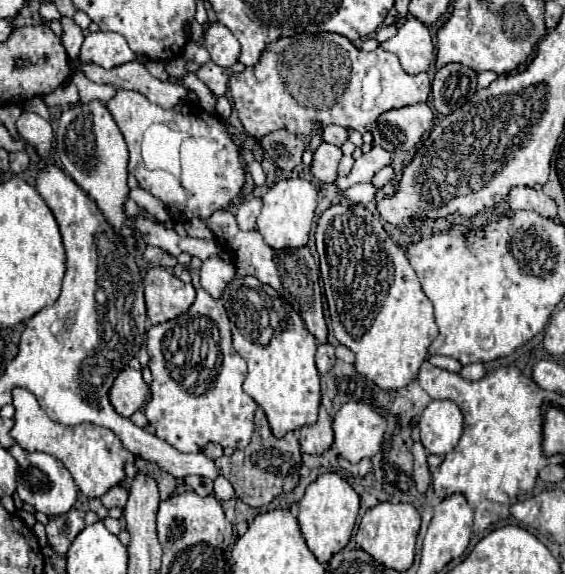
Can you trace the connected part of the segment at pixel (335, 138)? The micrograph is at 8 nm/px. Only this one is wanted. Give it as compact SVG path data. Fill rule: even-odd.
M329 125L328 128L322 130L322 140L328 142L328 144L342 146L348 140L348 132L338 125Z

